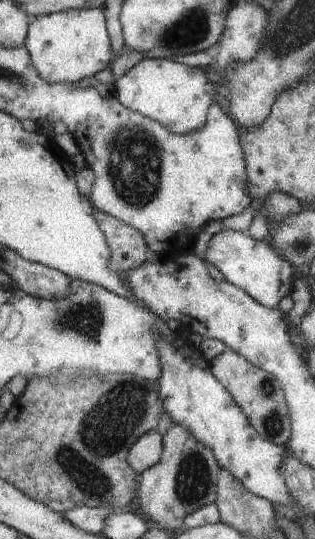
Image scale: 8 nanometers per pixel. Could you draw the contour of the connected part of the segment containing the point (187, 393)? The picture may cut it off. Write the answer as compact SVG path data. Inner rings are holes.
M157 341L161 377L157 383L157 391L163 404L163 410L167 411L174 425L180 425L198 442L212 450L220 469L228 471L242 486L248 489L254 496L268 500L274 505L292 507L296 504L290 496L283 474L280 474L280 464L288 455L286 447L275 445L272 441L264 440L256 429L249 423L242 409L234 402L232 395L216 380L211 373L208 362L194 348L183 343L180 347L171 347L164 341Z

